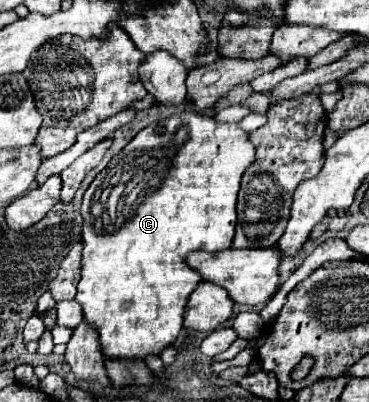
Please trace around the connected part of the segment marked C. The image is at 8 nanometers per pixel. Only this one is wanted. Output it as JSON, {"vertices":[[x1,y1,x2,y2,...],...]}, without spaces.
{"vertices":[[180,111,170,115,168,119,156,121,148,127,144,127,112,161,104,171,96,175,96,179,90,183,84,199,82,199,82,217,84,217,84,233,82,233,82,267,80,267,80,283,76,301,82,305,84,317,88,323,94,323,100,333,102,353,106,357,114,359,138,359,144,361,146,355,158,355,164,347,172,345,172,341,178,337,182,329,182,311,186,307,186,299,190,291,202,281,198,273,194,273,190,267,186,267,184,257,188,251,204,249,204,251,222,251,232,245,234,227,236,227,236,199,240,191,240,181,246,171,246,167,254,165,256,161,256,147,250,141,250,133,244,131,238,123,218,123,214,117,196,113,196,111]]}

